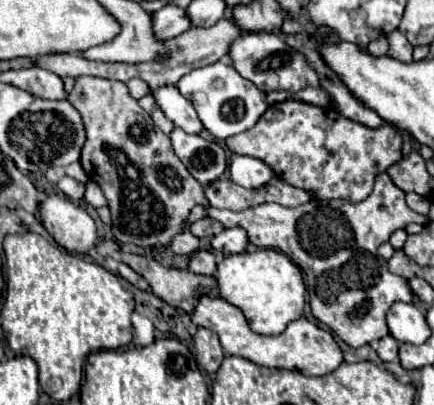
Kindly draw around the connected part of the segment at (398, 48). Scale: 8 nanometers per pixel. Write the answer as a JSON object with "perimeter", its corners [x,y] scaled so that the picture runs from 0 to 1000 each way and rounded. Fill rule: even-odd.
{"perimeter":[[[906,77],[901,86],[896,86],[896,136],[906,141],[910,136],[910,146],[919,146],[919,151],[929,151],[929,156],[942,156],[952,141],[952,111],[947,106],[938,106],[938,96],[919,81],[919,77]]]}

